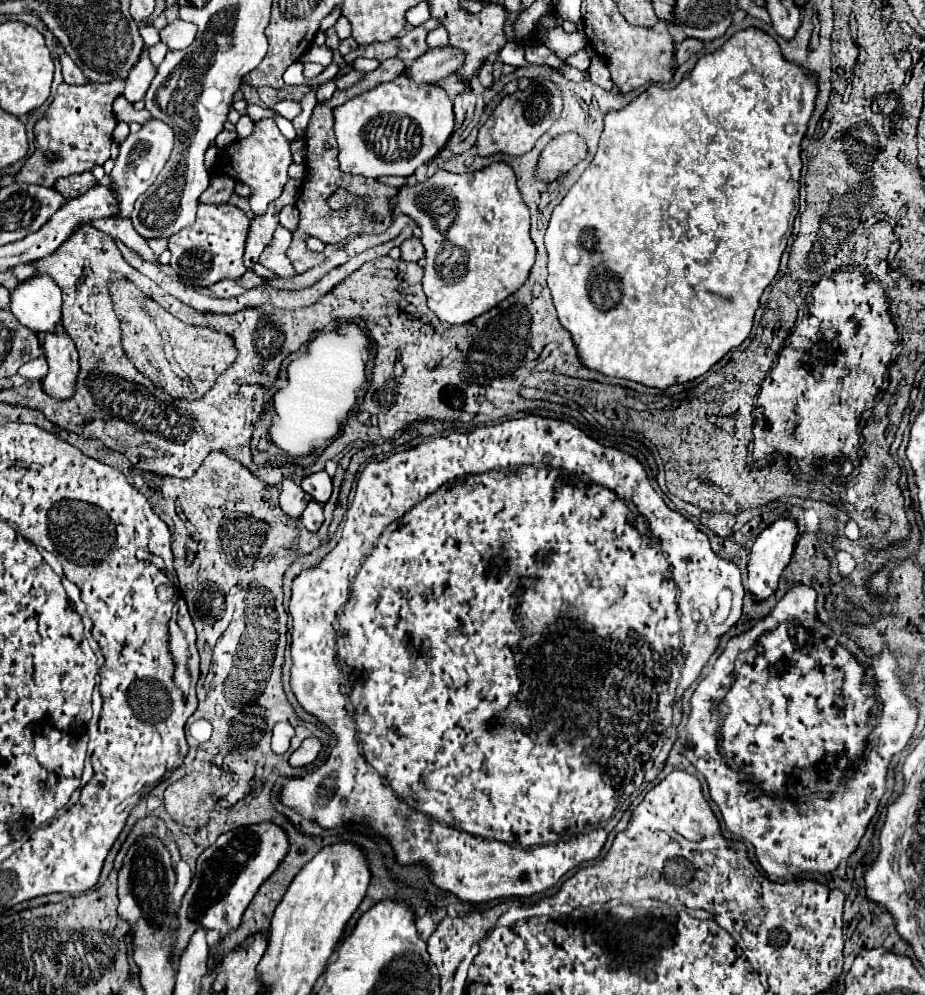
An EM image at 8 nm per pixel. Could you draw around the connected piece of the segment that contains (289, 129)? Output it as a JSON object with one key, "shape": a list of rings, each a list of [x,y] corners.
{"shape":[[[276,116],[276,118],[274,118],[274,122],[276,122],[276,126],[280,128],[280,132],[282,132],[288,140],[292,140],[292,142],[294,142],[294,140],[300,140],[300,136],[296,134],[296,130],[294,130],[292,122],[288,122],[286,118],[280,118],[280,116]]]}

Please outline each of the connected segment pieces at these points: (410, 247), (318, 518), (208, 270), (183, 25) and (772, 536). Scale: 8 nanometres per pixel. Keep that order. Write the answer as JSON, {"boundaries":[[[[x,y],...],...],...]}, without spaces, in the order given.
{"boundaries":[[[[412,236],[408,240],[404,240],[400,244],[400,260],[404,262],[420,262],[424,258],[424,250],[422,250],[422,242],[420,238]]],[[[310,502],[302,514],[302,524],[308,532],[318,532],[320,526],[324,522],[324,514],[322,514],[322,506],[318,506],[318,502]]],[[[200,204],[194,224],[186,226],[186,230],[180,230],[168,240],[168,250],[172,252],[170,258],[172,270],[186,284],[198,288],[210,288],[212,284],[226,278],[228,280],[240,278],[246,272],[242,254],[248,236],[248,226],[250,220],[246,218],[246,214],[232,204],[222,204],[222,206]]],[[[178,18],[174,22],[168,22],[158,32],[160,32],[160,40],[168,46],[168,50],[186,50],[194,42],[196,26]]],[[[778,520],[774,524],[770,524],[764,532],[760,532],[760,536],[756,538],[752,552],[750,552],[750,560],[748,560],[748,590],[754,598],[754,602],[762,602],[776,592],[780,576],[782,576],[784,568],[790,564],[796,536],[798,536],[798,528],[796,528],[794,520]]]]}

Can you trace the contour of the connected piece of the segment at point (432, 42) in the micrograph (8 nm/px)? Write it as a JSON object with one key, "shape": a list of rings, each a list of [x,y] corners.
{"shape":[[[441,26],[430,30],[426,36],[426,44],[428,48],[444,48],[448,45],[448,32]]]}

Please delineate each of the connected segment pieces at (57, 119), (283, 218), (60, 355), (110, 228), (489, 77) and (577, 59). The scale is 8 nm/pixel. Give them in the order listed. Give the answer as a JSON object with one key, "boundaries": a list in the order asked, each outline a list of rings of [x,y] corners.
{"boundaries":[[[[66,82],[60,84],[54,102],[48,108],[48,114],[34,126],[36,152],[30,156],[16,180],[26,184],[54,186],[58,178],[92,172],[94,166],[102,166],[110,158],[112,130],[118,124],[112,112],[112,104],[122,94],[122,90],[124,82],[88,82],[80,86],[72,86]]],[[[284,206],[280,212],[280,224],[284,224],[290,232],[298,228],[298,210],[294,206]]],[[[62,330],[58,334],[46,334],[44,356],[50,372],[42,380],[42,390],[54,400],[68,400],[74,396],[74,384],[78,378],[78,352],[70,336]]],[[[114,216],[114,218],[98,218],[98,220],[90,220],[90,224],[92,224],[94,228],[98,228],[98,230],[110,234],[112,238],[122,240],[128,248],[132,248],[132,250],[136,250],[138,254],[142,254],[148,262],[154,262],[156,266],[164,268],[162,264],[158,264],[156,254],[150,250],[148,242],[138,236],[138,232],[134,230],[134,226],[132,226],[132,222],[130,222],[128,218],[118,218],[118,216]]],[[[486,61],[479,70],[478,79],[484,88],[489,88],[492,86],[493,79],[493,63]]],[[[580,50],[580,52],[578,52],[578,54],[574,54],[574,56],[570,56],[566,62],[568,62],[570,66],[574,66],[574,68],[582,70],[582,72],[586,72],[586,70],[588,70],[588,66],[590,66],[590,58],[586,56],[586,52],[584,52],[584,50]]]]}

